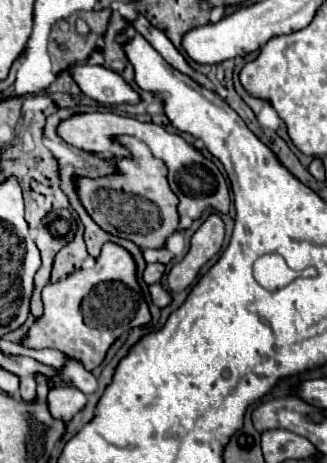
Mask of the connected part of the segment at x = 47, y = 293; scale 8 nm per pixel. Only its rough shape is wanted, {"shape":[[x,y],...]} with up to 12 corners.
{"shape":[[113,241],[83,277],[45,285],[23,345],[89,371],[151,321],[135,259]]}

